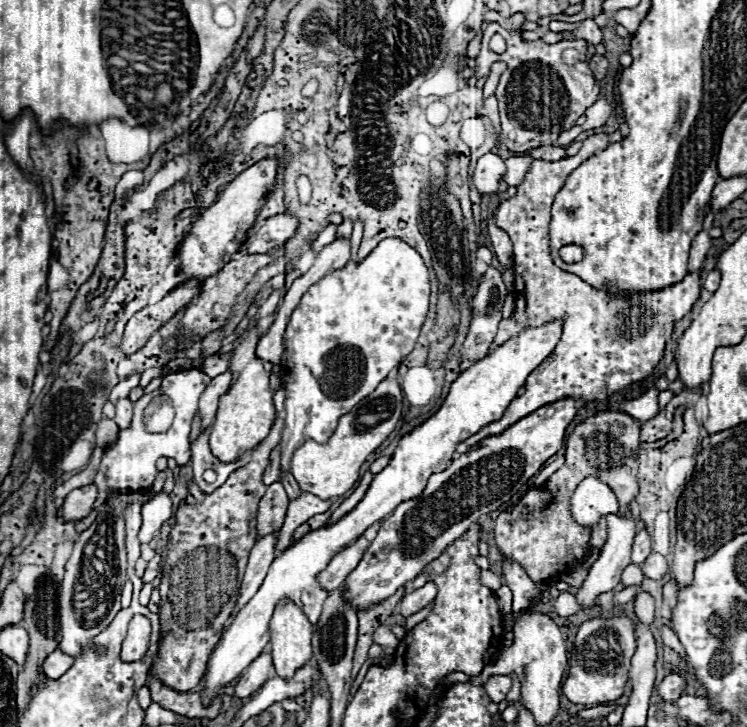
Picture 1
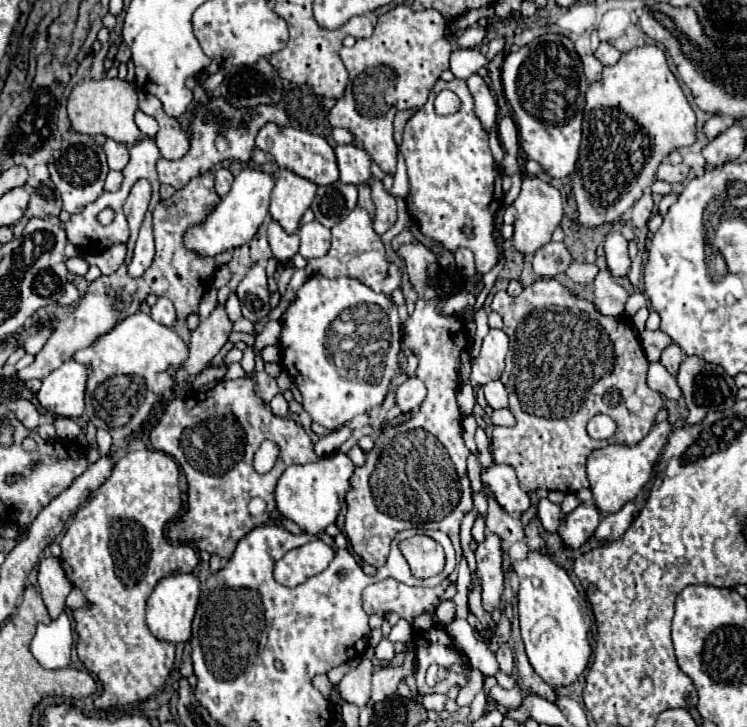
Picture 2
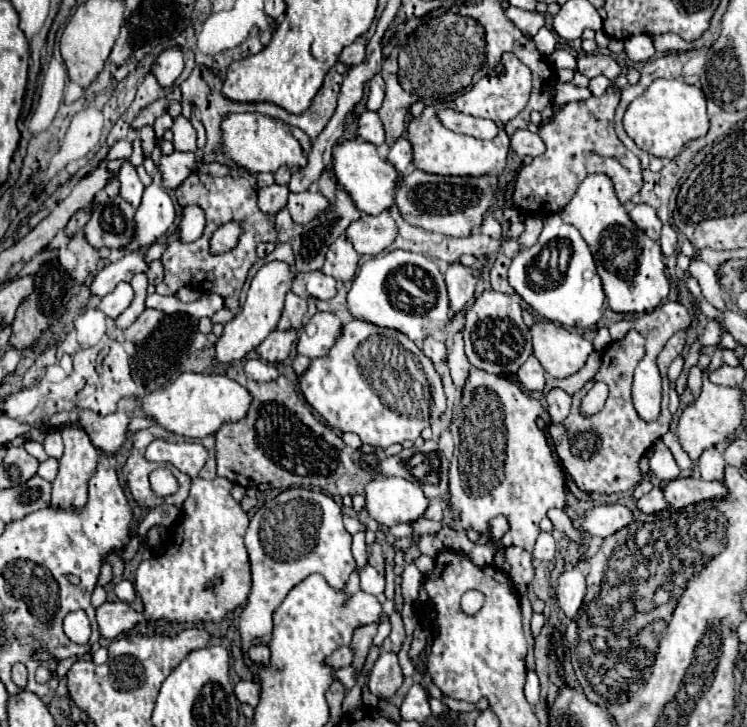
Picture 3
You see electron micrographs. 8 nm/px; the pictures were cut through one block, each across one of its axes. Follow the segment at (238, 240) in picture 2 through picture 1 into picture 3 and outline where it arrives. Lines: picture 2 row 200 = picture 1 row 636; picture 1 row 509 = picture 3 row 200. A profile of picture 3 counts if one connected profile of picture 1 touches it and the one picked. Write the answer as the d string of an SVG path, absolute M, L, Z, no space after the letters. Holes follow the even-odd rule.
M362 138L342 142L334 148L334 174L336 182L350 192L356 208L370 216L378 216L394 206L394 192L398 192L398 180L402 178L402 174L378 154L376 146Z

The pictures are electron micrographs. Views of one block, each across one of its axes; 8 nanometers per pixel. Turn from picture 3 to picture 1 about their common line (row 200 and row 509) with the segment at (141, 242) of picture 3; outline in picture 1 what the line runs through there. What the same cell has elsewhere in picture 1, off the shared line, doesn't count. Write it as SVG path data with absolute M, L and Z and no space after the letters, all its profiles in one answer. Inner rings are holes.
M158 492L152 500L142 506L142 526L138 532L138 542L150 542L160 526L172 516L172 500L166 492Z

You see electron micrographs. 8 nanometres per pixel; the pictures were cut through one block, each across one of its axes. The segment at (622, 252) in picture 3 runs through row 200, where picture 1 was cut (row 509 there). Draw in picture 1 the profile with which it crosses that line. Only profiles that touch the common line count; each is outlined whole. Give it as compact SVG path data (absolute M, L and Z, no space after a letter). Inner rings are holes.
M586 476L570 498L572 518L580 526L596 526L602 516L616 514L618 508L616 494L598 476Z

